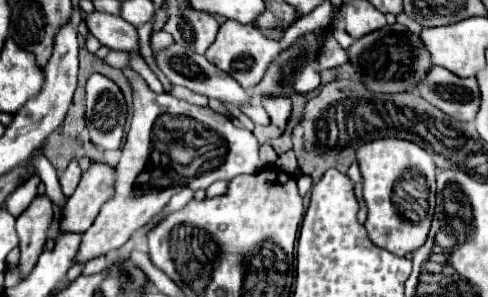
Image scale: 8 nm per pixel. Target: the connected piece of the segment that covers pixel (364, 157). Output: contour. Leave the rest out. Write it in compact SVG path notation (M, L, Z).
M376 139L370 143L364 143L356 149L356 161L360 165L362 173L362 185L364 185L364 201L368 205L368 219L364 223L370 241L398 257L404 257L406 253L416 251L428 235L430 221L434 215L434 195L436 195L436 165L430 153L426 153L420 145L406 141L406 139Z

